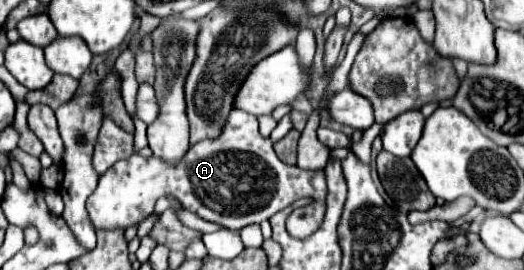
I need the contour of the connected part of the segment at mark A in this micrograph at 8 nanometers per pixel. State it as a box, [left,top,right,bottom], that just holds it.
[86,109,326,231]

